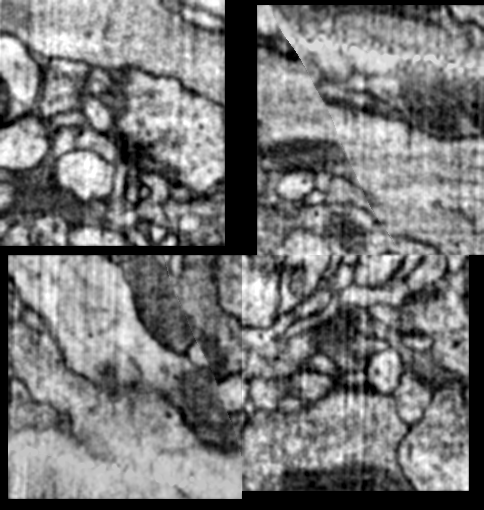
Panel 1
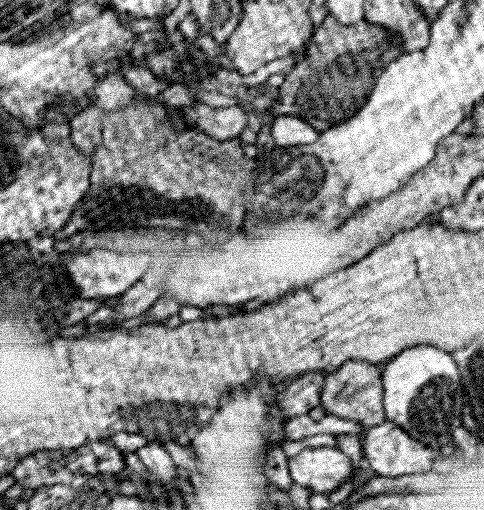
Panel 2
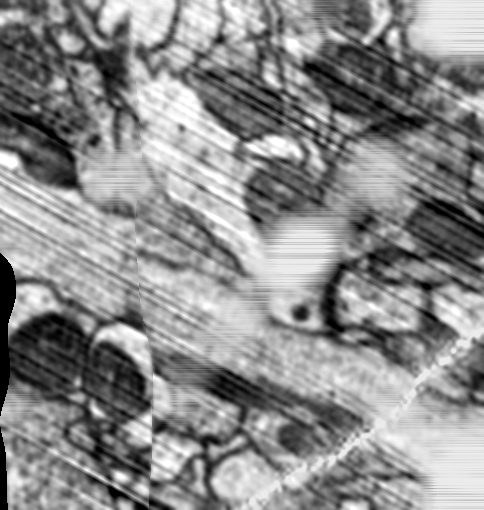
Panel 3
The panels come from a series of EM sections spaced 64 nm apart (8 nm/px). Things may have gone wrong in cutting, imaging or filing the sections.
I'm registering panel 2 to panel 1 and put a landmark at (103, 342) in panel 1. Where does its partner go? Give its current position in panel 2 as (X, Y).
(401, 134)

